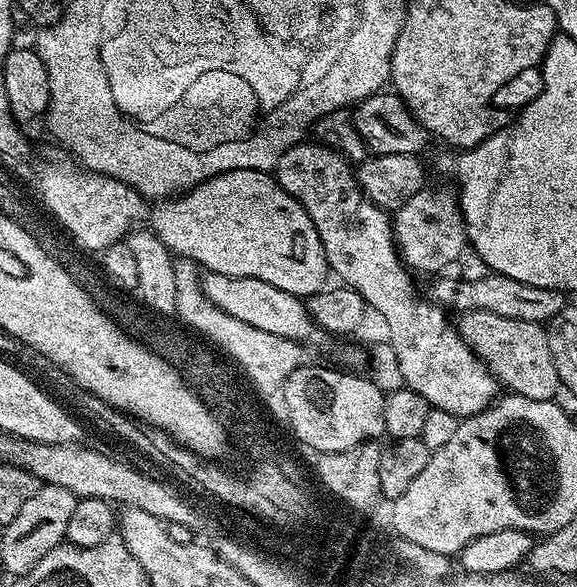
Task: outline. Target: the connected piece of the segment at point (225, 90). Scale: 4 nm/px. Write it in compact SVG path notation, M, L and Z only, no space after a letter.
M208 66L206 73L189 78L186 87L182 87L182 95L174 98L170 107L161 108L158 115L141 121L139 126L145 135L176 145L182 143L182 148L190 147L195 158L211 155L218 148L227 147L232 152L236 145L255 143L268 126L269 119L286 106L286 102L262 107L260 97L256 95L256 85L250 83L250 87L246 87L246 78L224 67Z

